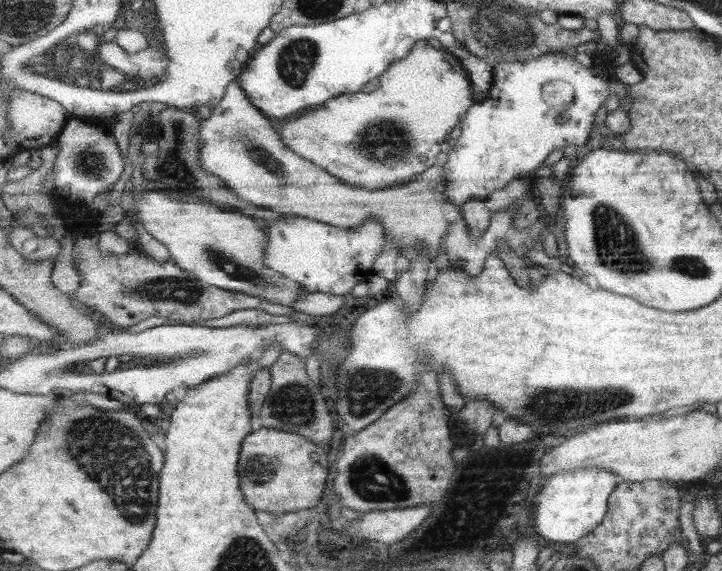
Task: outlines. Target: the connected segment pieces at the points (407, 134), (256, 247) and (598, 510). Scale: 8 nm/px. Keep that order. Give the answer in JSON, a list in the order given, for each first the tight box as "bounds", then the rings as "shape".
[{"bounds":[276,40,475,190],"shape":[[[421,40],[414,45],[411,55],[403,58],[400,62],[392,64],[388,74],[382,76],[382,88],[372,92],[372,94],[348,94],[348,96],[340,96],[340,98],[332,98],[332,102],[324,103],[324,106],[315,108],[314,110],[304,111],[302,116],[293,118],[286,122],[276,122],[276,131],[280,131],[282,141],[300,156],[316,162],[323,166],[328,173],[336,174],[338,178],[344,178],[344,182],[348,182],[351,186],[366,187],[372,190],[382,190],[384,188],[403,187],[408,183],[412,183],[420,179],[420,174],[426,172],[428,168],[432,168],[434,164],[438,164],[438,156],[440,156],[440,146],[450,141],[450,134],[456,130],[456,126],[463,126],[467,118],[468,112],[475,106],[475,83],[471,81],[471,74],[463,61],[454,53],[441,45],[434,46],[430,40]]]},{"bounds":[136,192,306,307],"shape":[[[159,192],[142,193],[141,199],[136,199],[138,212],[140,212],[142,223],[148,232],[152,232],[156,240],[164,244],[176,263],[184,270],[189,270],[198,275],[204,282],[212,283],[214,286],[224,290],[237,290],[246,292],[252,296],[259,296],[273,303],[294,307],[306,293],[306,288],[301,282],[288,278],[280,271],[274,270],[267,263],[266,245],[268,245],[269,234],[260,228],[250,216],[238,214],[238,212],[222,212],[214,208],[214,204],[182,202],[172,196],[164,196]]]},{"bounds":[532,468,620,544],"shape":[[[578,468],[563,470],[550,476],[550,480],[539,490],[539,495],[534,497],[532,514],[532,528],[534,532],[556,544],[576,542],[578,539],[590,534],[605,517],[608,508],[608,497],[620,482],[617,474],[612,474],[603,468]]]}]

